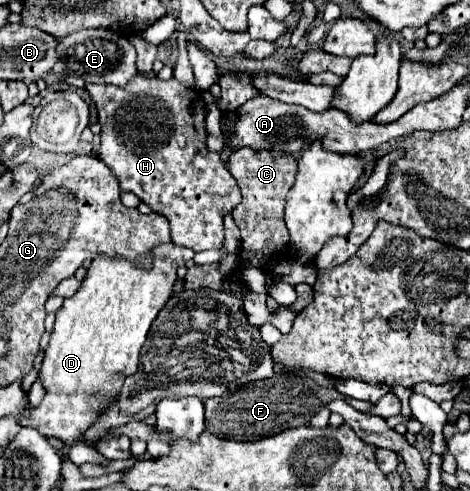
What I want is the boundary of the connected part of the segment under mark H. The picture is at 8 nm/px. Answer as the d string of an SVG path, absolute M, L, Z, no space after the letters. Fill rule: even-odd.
M138 76L138 80L134 80L126 88L118 88L114 84L86 84L86 90L96 102L98 122L102 126L98 158L102 158L104 164L118 178L120 192L136 194L144 204L152 208L152 212L166 216L170 222L170 235L174 244L192 248L194 252L222 248L224 214L226 212L230 214L240 204L242 196L236 180L230 176L220 154L208 152L206 148L206 138L208 138L206 102L202 94L190 90L188 96L188 88L182 86L176 78L164 82L158 78L150 80L142 76ZM132 100L134 100L134 114L116 114Z

